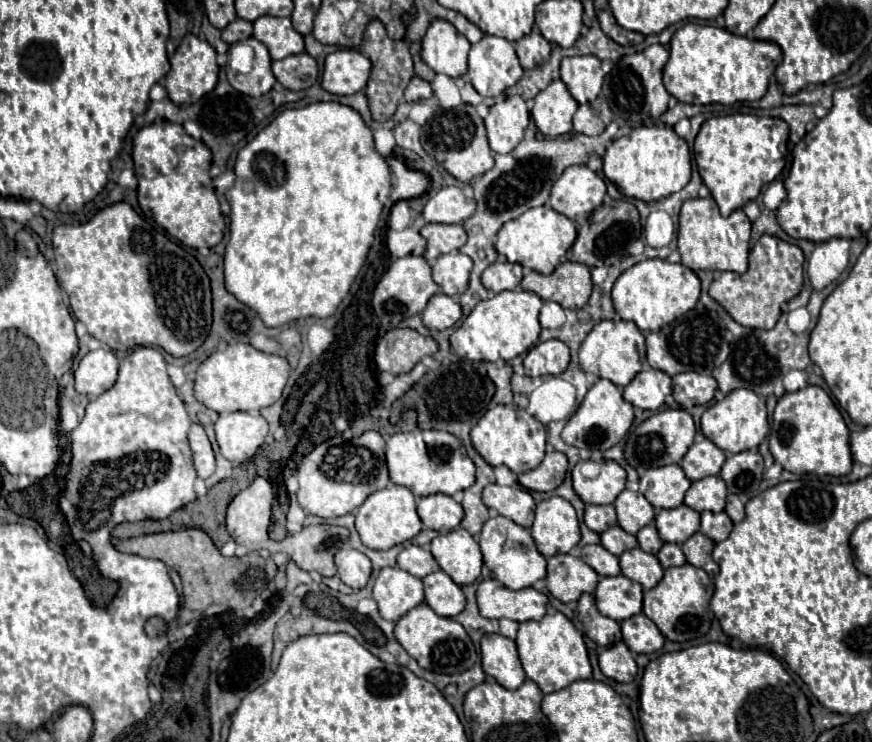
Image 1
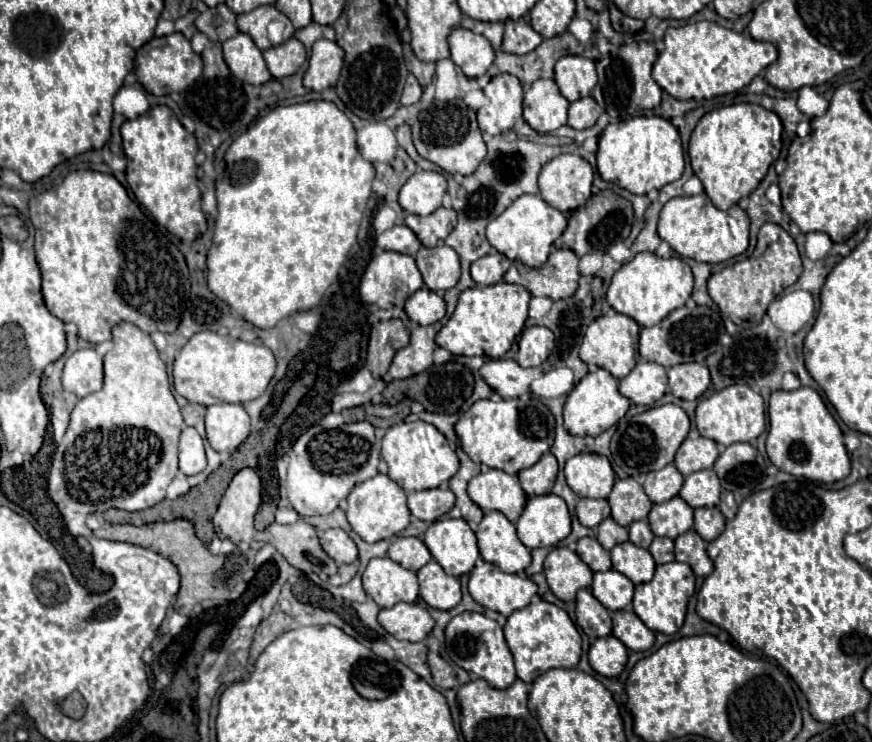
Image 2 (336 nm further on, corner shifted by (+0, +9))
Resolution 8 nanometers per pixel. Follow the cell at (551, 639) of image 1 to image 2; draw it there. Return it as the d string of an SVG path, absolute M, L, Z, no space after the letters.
M544 600L522 610L514 610L504 626L504 638L516 662L516 674L526 684L532 684L532 680L536 680L536 676L544 674L548 668L576 668L582 652L582 640L570 616L556 604Z

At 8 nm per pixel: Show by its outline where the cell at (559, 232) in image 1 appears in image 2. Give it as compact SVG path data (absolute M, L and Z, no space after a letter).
M524 194L516 198L498 218L486 226L486 238L492 248L508 256L508 260L520 260L526 266L546 264L552 242L566 230L566 218L560 210L546 204L538 194Z

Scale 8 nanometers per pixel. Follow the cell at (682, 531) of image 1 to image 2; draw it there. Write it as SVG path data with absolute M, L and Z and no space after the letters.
M672 498L662 504L654 504L648 514L648 524L656 536L678 538L694 524L694 510L680 498Z

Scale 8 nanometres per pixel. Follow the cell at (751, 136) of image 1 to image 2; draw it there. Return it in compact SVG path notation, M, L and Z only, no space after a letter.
M732 104L702 116L690 136L688 156L694 174L704 184L704 192L716 208L728 210L760 184L780 154L780 134L780 118L758 104Z

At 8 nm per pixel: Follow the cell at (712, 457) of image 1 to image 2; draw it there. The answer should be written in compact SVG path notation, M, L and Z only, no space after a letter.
M702 436L695 439L686 438L676 452L674 464L684 476L688 476L692 472L712 468L712 464L716 462L716 456L718 456L718 446L714 440L702 438Z

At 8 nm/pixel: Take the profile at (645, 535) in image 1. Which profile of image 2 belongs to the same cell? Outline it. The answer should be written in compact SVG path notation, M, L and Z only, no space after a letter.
M646 520L634 522L628 528L628 534L630 534L630 542L636 544L636 546L640 546L640 548L648 548L650 542L652 542L652 538L654 538L654 534L652 534L652 530L650 530L650 526L648 526Z

